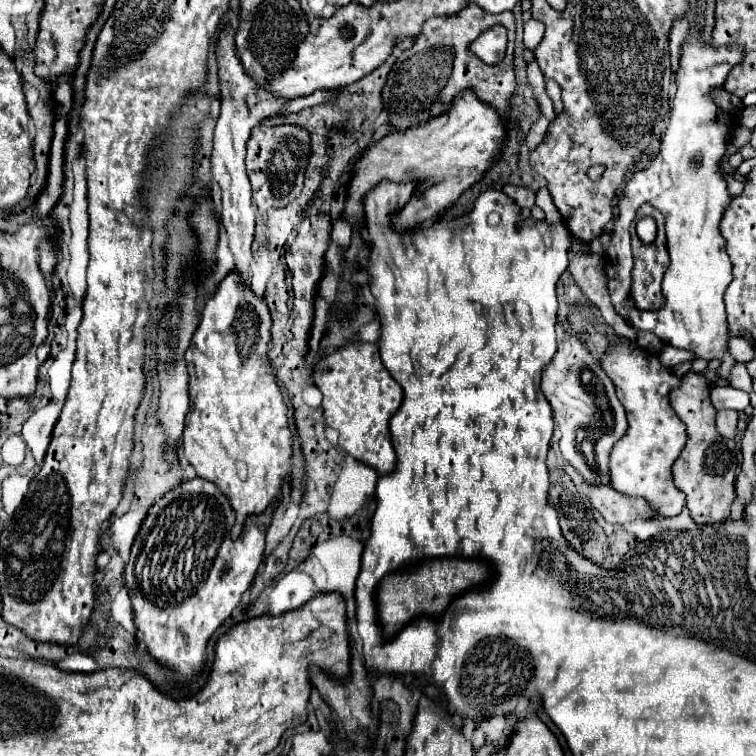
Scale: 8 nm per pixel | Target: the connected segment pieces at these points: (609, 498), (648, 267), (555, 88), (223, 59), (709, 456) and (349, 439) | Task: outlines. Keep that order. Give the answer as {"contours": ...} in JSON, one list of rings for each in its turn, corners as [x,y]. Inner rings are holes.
{"contours":[[[[609,485],[591,487],[589,501],[603,515],[603,519],[607,523],[613,523],[613,525],[631,523],[633,519],[637,519],[641,515],[653,515],[655,517],[655,513],[647,505],[647,501],[643,501],[639,497],[621,495],[615,489],[611,489]]],[[[643,205],[643,207],[639,207],[635,219],[631,221],[629,231],[631,231],[631,247],[633,247],[633,257],[635,257],[633,283],[631,283],[631,299],[633,299],[637,309],[651,309],[651,311],[653,309],[661,309],[663,303],[665,303],[665,299],[661,295],[661,279],[663,279],[663,275],[665,275],[665,271],[669,267],[669,253],[667,253],[667,245],[665,245],[665,219],[663,219],[663,215],[655,207]],[[647,215],[651,215],[657,221],[657,239],[651,245],[641,243],[641,239],[635,233],[635,223],[641,217],[647,217]]],[[[545,78],[545,87],[548,95],[553,101],[554,112],[559,114],[563,112],[563,103],[561,100],[561,87],[552,79]]],[[[227,25],[219,35],[215,45],[217,55],[217,73],[221,87],[221,115],[215,125],[213,135],[213,177],[223,189],[223,227],[229,237],[229,249],[235,259],[235,273],[245,285],[251,283],[251,245],[255,239],[255,207],[251,199],[251,183],[245,169],[245,145],[251,135],[251,129],[259,125],[267,115],[279,111],[285,99],[273,99],[269,93],[257,87],[257,83],[243,71],[243,65],[233,47],[233,27]]],[[[689,371],[681,385],[671,393],[671,407],[687,425],[687,445],[673,463],[673,481],[687,495],[687,509],[697,525],[715,525],[731,517],[731,503],[735,499],[735,471],[737,449],[733,439],[725,439],[715,429],[715,407],[709,399],[709,387],[701,373]]],[[[357,341],[321,357],[313,367],[313,383],[323,393],[321,409],[325,423],[339,431],[339,445],[377,473],[391,473],[397,457],[391,445],[389,419],[401,407],[403,390],[383,367],[377,345]]]]}

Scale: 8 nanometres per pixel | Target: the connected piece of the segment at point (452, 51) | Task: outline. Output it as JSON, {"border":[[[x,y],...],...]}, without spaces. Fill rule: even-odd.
{"border":[[[471,3],[471,7],[463,7],[459,15],[427,19],[419,37],[415,37],[413,47],[401,53],[383,89],[383,105],[389,113],[391,127],[407,129],[417,123],[427,123],[427,119],[447,111],[453,97],[465,89],[473,89],[479,95],[479,99],[493,105],[499,113],[507,111],[511,95],[515,91],[513,43],[515,43],[513,11],[491,15],[475,7],[475,3]],[[493,25],[505,25],[509,29],[509,45],[505,59],[501,63],[487,65],[469,49],[469,45],[475,41],[475,37],[479,37],[479,33],[483,33]]]}

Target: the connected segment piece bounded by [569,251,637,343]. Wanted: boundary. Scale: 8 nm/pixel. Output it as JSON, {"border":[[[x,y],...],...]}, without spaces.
{"border":[[[571,251],[571,265],[569,271],[575,279],[575,283],[579,285],[579,289],[583,291],[583,295],[587,299],[591,299],[607,325],[611,325],[615,329],[617,335],[627,337],[629,341],[637,341],[637,333],[617,315],[609,293],[607,293],[607,277],[605,277],[605,269],[603,269],[603,257],[601,255],[585,255],[579,251]]]}

